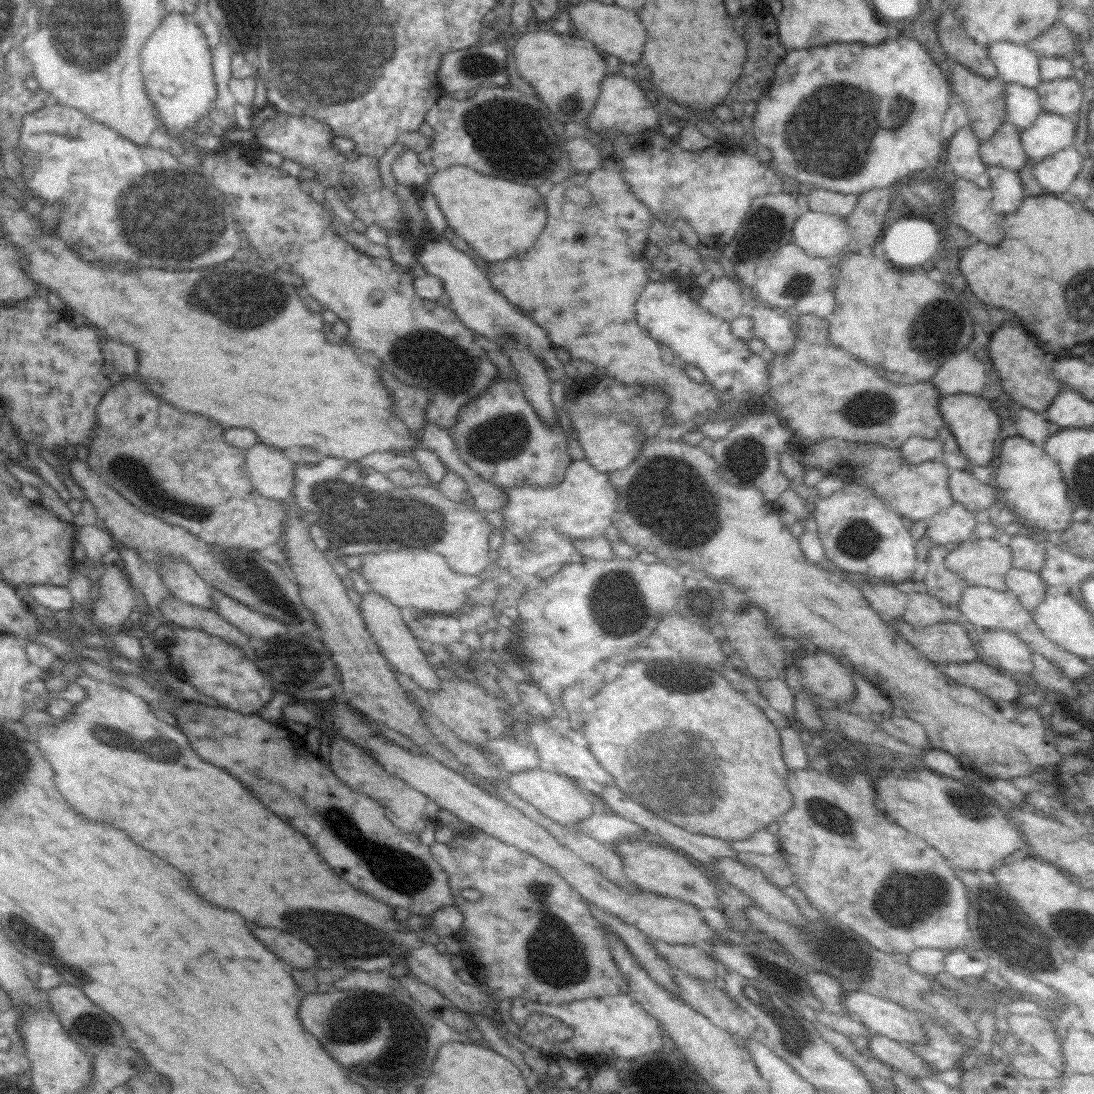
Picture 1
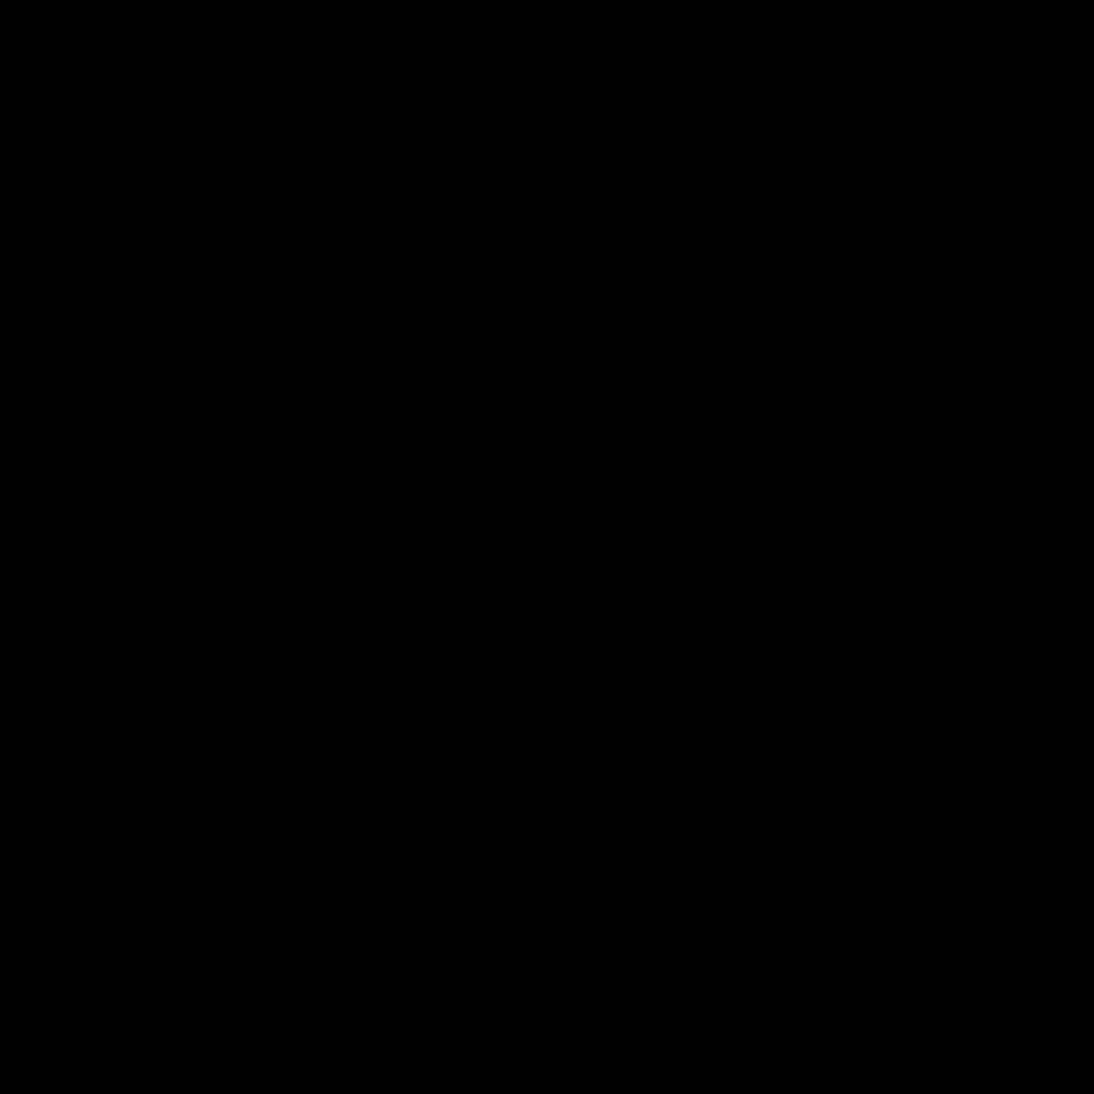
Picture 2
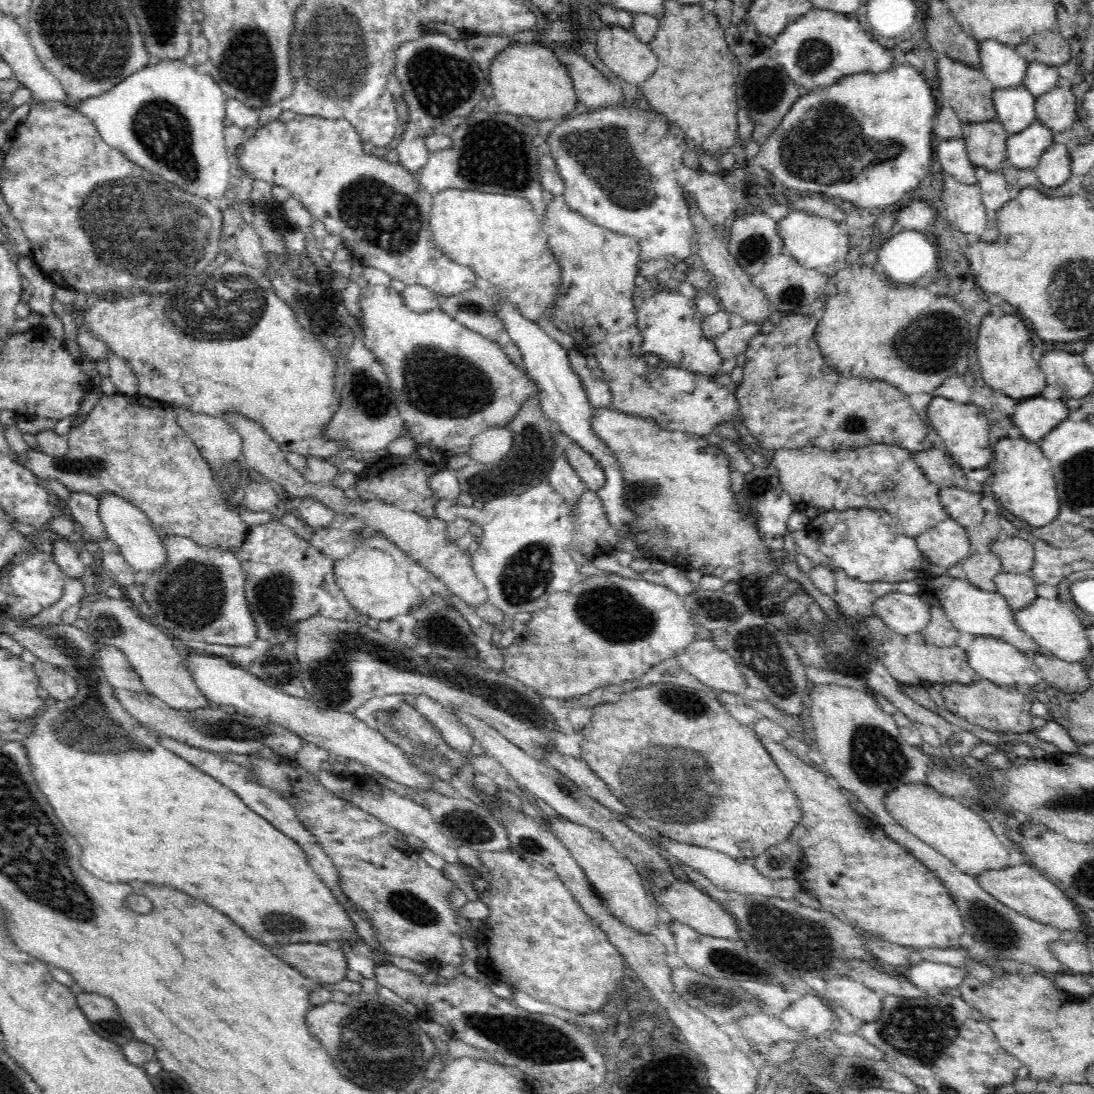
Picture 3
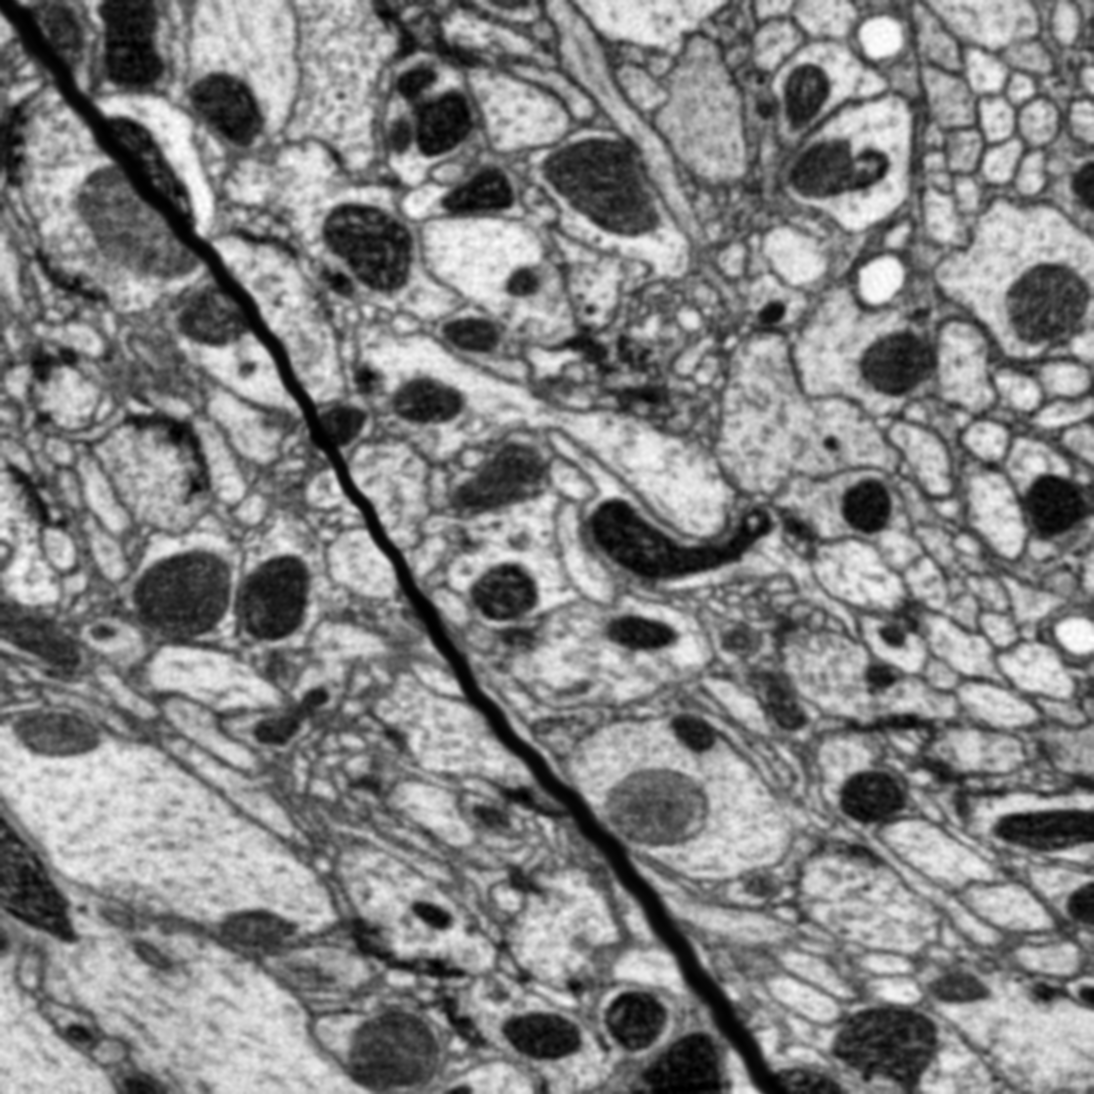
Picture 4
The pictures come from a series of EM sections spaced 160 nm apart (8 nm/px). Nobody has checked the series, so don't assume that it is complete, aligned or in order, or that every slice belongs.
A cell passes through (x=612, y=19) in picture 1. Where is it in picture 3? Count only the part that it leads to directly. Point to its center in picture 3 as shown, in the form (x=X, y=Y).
(x=621, y=49)

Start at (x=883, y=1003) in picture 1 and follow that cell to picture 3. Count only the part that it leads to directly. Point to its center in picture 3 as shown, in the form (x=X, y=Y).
(x=865, y=1003)

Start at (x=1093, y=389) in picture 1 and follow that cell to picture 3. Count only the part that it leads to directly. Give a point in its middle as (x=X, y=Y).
(x=1067, y=371)

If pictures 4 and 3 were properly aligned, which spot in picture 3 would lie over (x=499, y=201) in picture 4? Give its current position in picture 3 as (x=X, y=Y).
(x=502, y=180)

